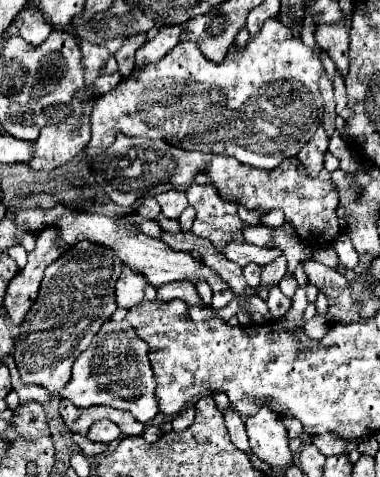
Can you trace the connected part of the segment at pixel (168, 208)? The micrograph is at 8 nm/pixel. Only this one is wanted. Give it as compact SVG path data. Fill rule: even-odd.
M166 190L166 192L158 194L156 200L158 200L160 208L162 208L162 214L166 218L172 218L172 220L176 220L182 214L182 210L188 206L186 194L180 192L180 190Z

